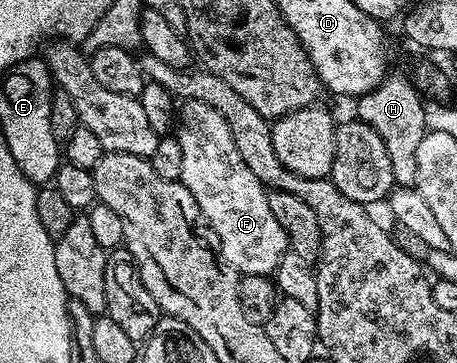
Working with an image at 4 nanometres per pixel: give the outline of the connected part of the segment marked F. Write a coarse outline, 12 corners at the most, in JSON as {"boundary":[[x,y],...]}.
{"boundary":[[217,108],[177,110],[179,181],[224,262],[274,275],[288,253],[267,187]]}

